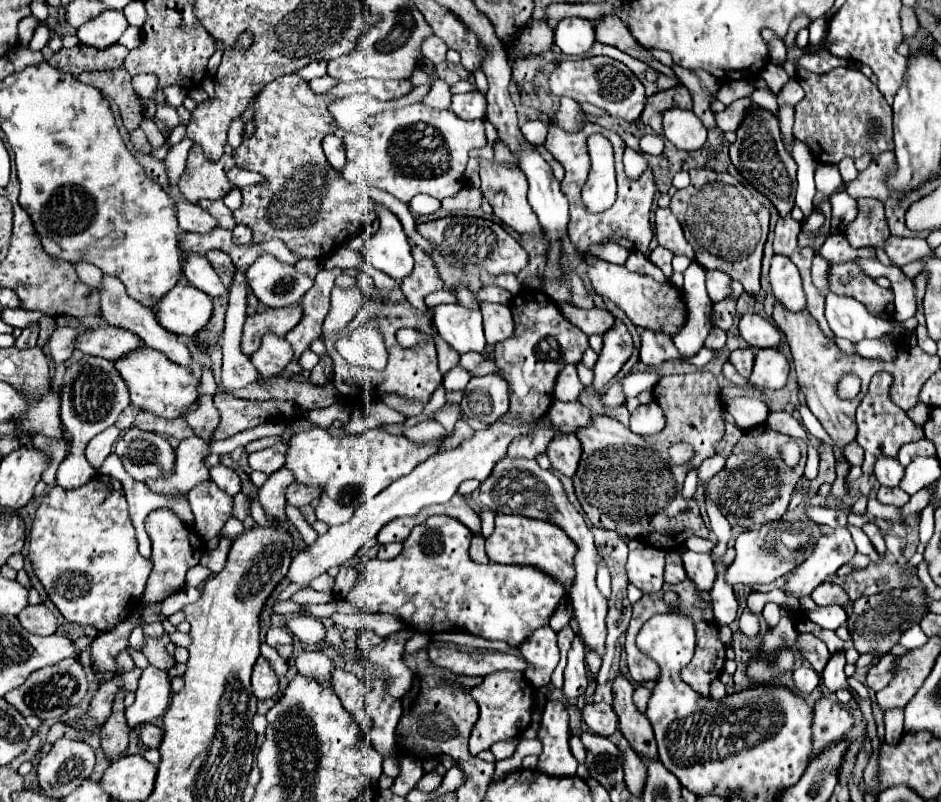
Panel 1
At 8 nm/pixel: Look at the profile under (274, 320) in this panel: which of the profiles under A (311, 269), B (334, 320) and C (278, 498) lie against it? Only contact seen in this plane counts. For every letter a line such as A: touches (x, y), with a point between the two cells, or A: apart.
A: apart
B: apart
C: apart

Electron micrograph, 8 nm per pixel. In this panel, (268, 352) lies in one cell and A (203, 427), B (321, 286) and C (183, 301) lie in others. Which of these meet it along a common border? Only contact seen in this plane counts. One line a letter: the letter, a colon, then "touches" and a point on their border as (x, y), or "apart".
A: apart
B: touches (293, 352)
C: apart

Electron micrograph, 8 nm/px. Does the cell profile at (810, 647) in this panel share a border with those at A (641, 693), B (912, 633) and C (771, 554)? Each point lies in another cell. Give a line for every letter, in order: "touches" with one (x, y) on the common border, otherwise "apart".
A: apart
B: apart
C: apart

